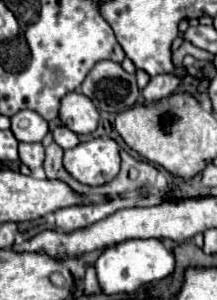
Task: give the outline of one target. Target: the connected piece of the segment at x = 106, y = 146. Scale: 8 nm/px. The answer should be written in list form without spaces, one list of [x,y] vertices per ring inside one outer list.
[[[99,137],[65,151],[65,169],[85,185],[103,185],[119,173],[119,145],[111,137]]]

